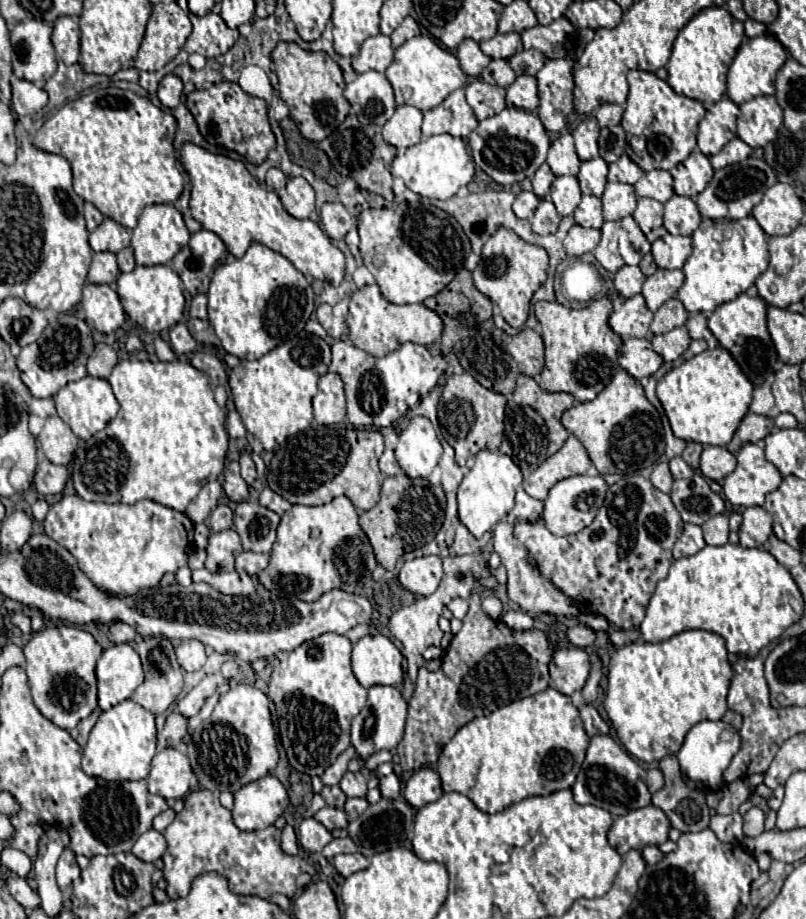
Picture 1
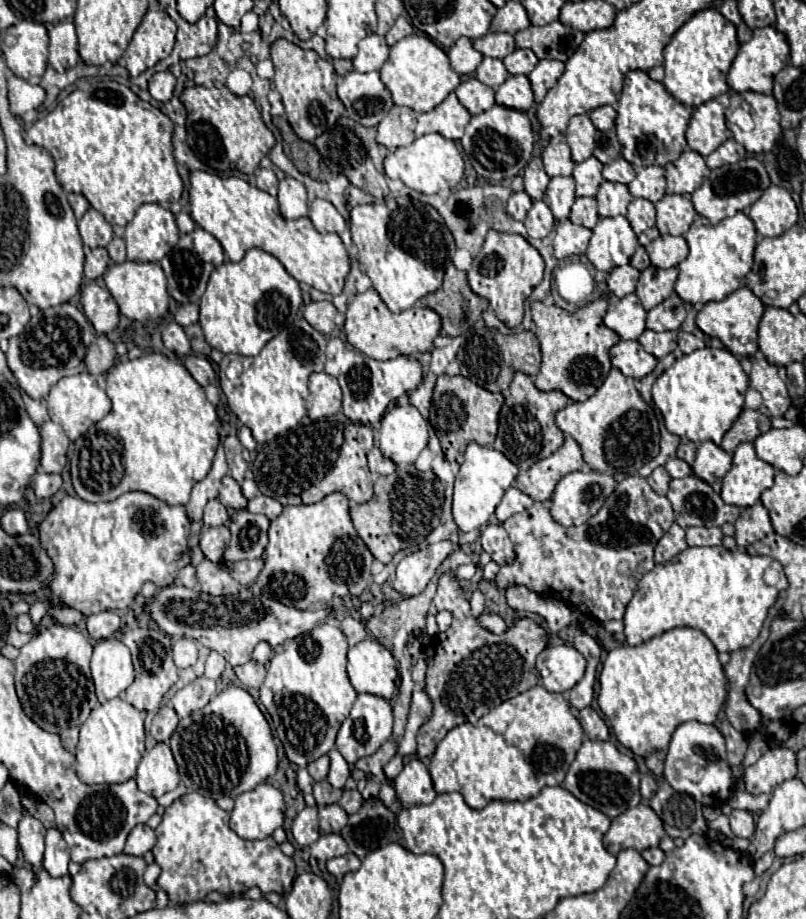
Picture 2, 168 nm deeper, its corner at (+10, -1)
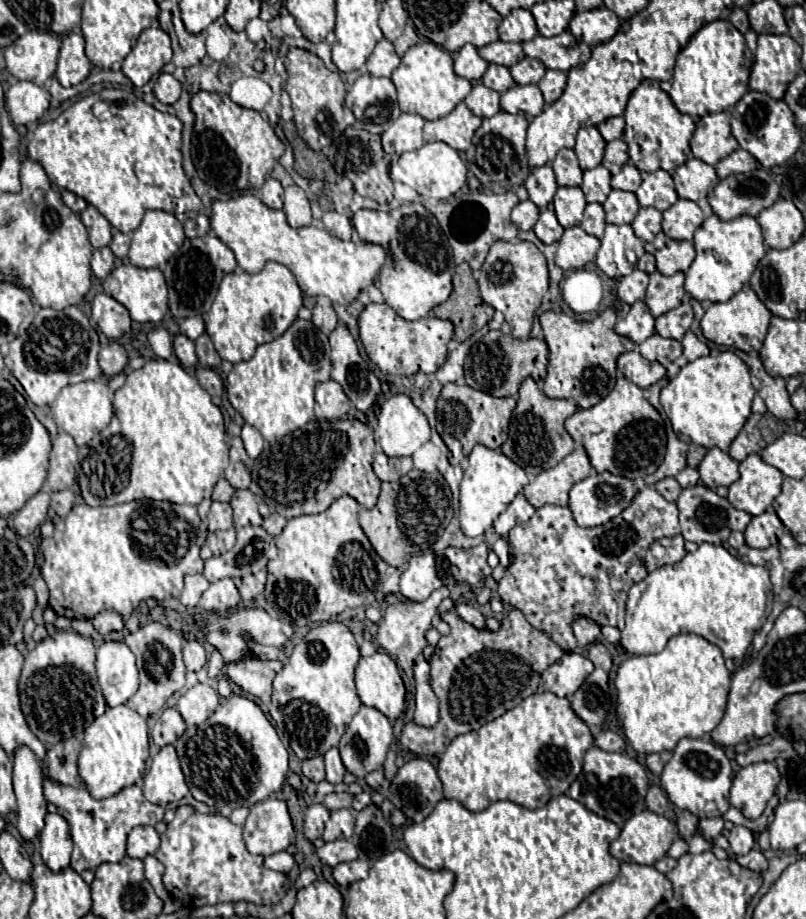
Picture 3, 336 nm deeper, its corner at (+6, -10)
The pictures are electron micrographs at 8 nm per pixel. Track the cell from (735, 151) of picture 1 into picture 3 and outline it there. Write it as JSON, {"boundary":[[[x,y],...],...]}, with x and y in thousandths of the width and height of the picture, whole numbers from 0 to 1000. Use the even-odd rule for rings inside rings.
{"boundary":[[[913,162],[908,164],[903,171],[893,173],[893,177],[888,180],[888,190],[893,195],[908,190],[908,188],[931,188],[940,182],[940,175],[923,162]]]}

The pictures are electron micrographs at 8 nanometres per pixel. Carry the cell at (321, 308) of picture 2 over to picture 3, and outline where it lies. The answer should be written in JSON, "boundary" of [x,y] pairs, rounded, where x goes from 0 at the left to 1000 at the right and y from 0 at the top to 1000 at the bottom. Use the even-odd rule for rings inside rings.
{"boundary":[[[392,332],[387,336],[387,351],[392,356],[397,356],[397,360],[402,360],[402,365],[409,365],[417,354],[419,354],[419,345],[417,345],[417,338],[412,336],[412,332]]]}

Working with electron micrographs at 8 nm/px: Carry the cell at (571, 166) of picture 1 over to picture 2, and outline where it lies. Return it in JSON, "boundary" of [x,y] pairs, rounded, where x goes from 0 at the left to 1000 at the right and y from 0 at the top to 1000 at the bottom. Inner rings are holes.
{"boundary":[[[682,155],[672,165],[672,174],[680,192],[710,192],[712,176],[702,155]]]}

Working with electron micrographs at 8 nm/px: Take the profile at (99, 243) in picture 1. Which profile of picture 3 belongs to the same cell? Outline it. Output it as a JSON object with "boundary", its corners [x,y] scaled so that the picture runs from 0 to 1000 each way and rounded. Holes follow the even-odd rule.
{"boundary":[[[109,223],[99,236],[102,236],[102,243],[109,251],[109,260],[112,260],[117,271],[134,269],[139,264],[139,247],[119,225]]]}

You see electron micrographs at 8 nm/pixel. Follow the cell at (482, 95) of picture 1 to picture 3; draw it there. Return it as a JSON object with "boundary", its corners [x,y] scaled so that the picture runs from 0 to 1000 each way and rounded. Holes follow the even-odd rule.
{"boundary":[[[596,88],[586,95],[586,99],[581,101],[581,106],[576,108],[576,112],[581,114],[581,119],[591,125],[591,127],[610,127],[620,121],[620,103],[605,95],[600,95]]]}

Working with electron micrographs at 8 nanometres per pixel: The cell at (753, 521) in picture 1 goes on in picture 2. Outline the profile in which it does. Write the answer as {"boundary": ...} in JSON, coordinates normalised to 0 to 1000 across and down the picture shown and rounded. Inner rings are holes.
{"boundary":[[[940,546],[931,553],[923,553],[918,564],[913,566],[913,590],[918,596],[926,596],[943,585],[948,585],[953,579],[958,579],[953,555]]]}

